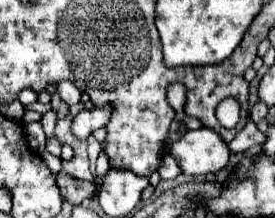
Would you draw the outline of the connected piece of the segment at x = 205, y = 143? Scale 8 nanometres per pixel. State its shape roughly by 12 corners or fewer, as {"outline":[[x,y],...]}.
{"outline":[[212,129],[186,131],[170,155],[182,173],[218,173],[230,147]]}

